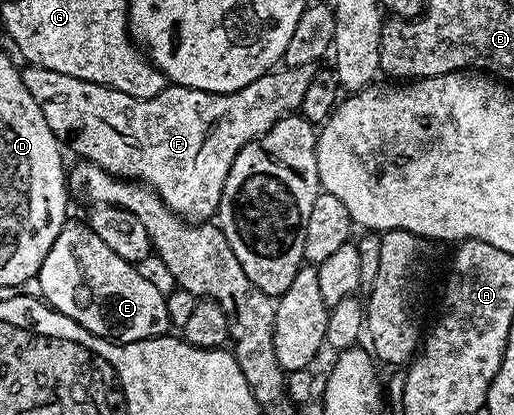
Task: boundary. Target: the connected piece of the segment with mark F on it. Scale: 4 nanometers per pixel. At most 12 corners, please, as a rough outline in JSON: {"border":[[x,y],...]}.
{"border":[[317,64],[149,99],[25,66],[65,148],[185,221],[299,112]]}

